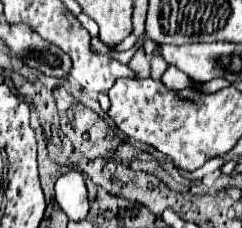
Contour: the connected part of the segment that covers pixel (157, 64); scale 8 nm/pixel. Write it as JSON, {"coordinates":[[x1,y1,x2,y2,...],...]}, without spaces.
{"coordinates":[[157,44,155,52,153,52,153,56,151,56,151,78,155,78,155,80,159,80,161,74,163,74,163,70,167,68,167,64,163,62,163,58,159,58,159,46,161,46,161,44]]}

